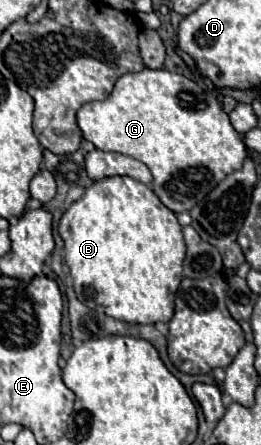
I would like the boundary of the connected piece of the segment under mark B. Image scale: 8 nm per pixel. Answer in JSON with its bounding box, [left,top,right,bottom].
[59,176,185,324]

